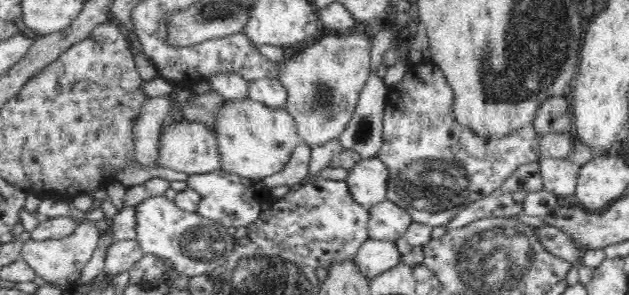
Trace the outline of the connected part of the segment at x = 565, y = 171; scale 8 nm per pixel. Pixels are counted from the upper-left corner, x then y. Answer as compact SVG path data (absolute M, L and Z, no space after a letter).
M538 159L543 177L543 190L574 200L577 189L579 168L568 159Z

